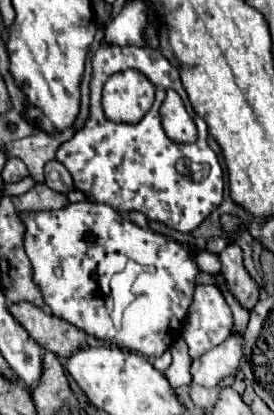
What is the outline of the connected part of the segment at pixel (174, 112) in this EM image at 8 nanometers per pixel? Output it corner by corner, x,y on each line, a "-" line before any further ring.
167,89
167,97
161,105
161,125
169,139
173,139
179,145
197,141
197,127
185,111
181,97
173,89

